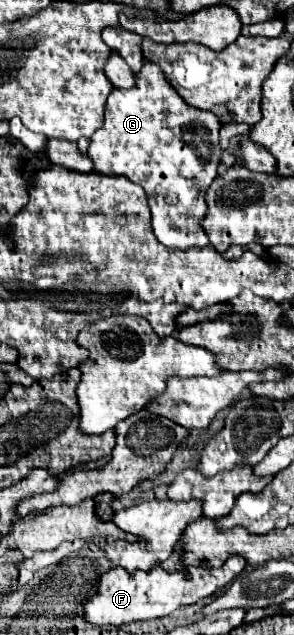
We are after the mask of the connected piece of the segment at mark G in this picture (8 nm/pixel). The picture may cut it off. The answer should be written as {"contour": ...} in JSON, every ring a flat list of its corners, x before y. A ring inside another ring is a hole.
{"contour":[[145,61,137,73,135,87,115,87,111,91,105,105,105,123,97,133,93,133,87,153,95,163,95,173,123,175,145,189,151,209,151,227,159,243,181,251,191,247,203,248,209,245,209,239,201,229,201,217,205,215,205,189,211,185,213,177,217,177,219,169,219,127,221,123,213,113,185,105,179,93,165,81,159,67]]}

